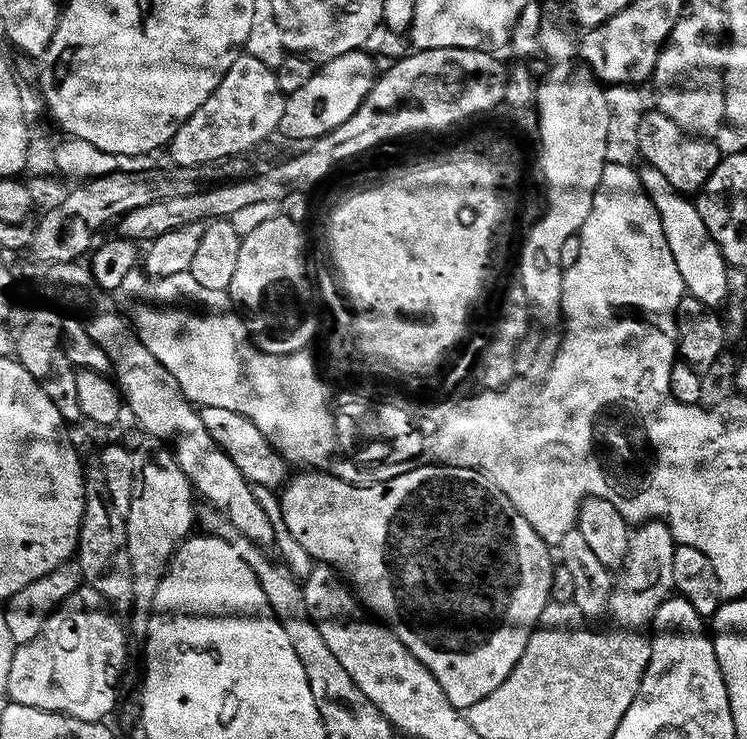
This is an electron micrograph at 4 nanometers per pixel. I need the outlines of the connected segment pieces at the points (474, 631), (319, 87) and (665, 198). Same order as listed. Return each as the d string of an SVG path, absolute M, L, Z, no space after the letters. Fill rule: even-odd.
M418 466L410 474L394 478L385 484L379 483L368 487L342 480L339 476L324 470L304 470L301 471L304 472L301 476L293 475L289 479L279 499L290 534L309 552L313 561L335 568L350 585L361 605L375 619L391 628L395 636L408 647L410 654L414 654L414 658L418 658L418 662L422 662L422 666L426 666L426 670L430 670L430 674L438 678L438 686L446 690L446 698L450 698L452 705L467 710L482 702L482 698L494 694L494 690L498 690L498 686L502 686L502 682L510 678L514 666L518 666L529 638L551 601L554 552L534 530L534 526L530 526L530 522L522 518L522 514L513 506L510 498L506 498L506 494L502 494L499 486L479 468L427 467Z
M361 50L327 61L314 74L314 78L310 78L303 90L287 97L286 110L280 123L282 136L288 140L311 142L330 134L353 118L377 83L378 71L376 72L376 64L371 58L373 59L367 51Z
M651 166L641 167L639 174L650 202L654 202L662 218L662 230L666 230L666 242L670 242L670 254L674 254L674 262L678 262L678 271L682 274L687 295L713 310L723 309L730 300L728 297L730 265L725 262L718 242L710 238L710 230L706 230L706 222L702 222L702 214L698 214L695 203L689 197L674 190L674 186L666 182L666 174Z

